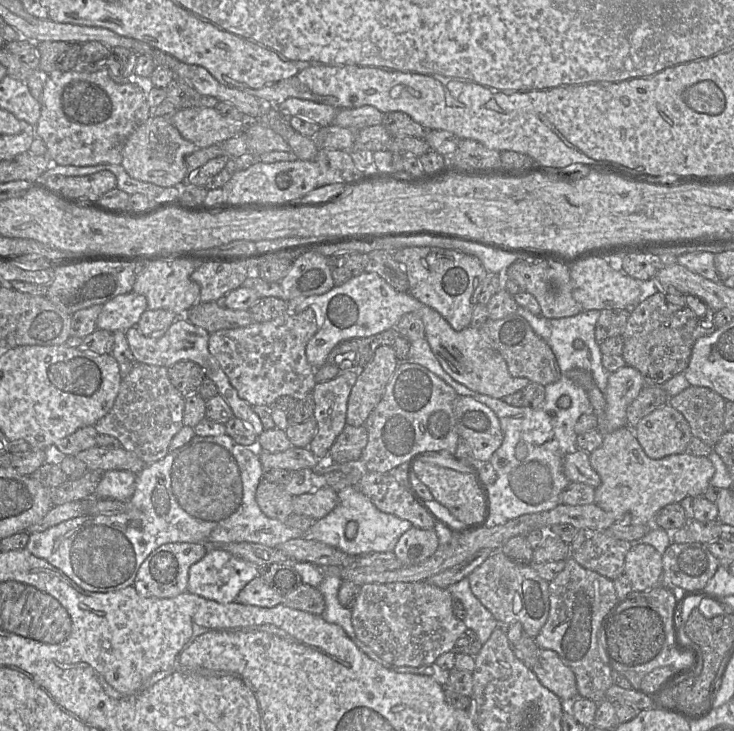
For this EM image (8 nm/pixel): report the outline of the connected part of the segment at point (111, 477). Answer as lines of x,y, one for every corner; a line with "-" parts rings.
110,470
102,474
95,490
97,499
128,502
136,489
137,474
127,470

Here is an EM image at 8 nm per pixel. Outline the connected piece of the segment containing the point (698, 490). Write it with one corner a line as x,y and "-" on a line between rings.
627,426
604,435
601,446
589,454
589,459
592,468
601,479
601,484
595,488
594,503
607,512
615,523
623,525
653,524
657,512
666,505
680,503
686,497
704,495
715,474
715,467
708,457
693,456
687,452
661,459
648,457
635,436
634,430

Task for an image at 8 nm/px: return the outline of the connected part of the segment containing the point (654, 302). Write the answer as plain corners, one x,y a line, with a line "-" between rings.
653,287
647,289
642,299
632,308
625,330
622,334
624,346
622,356
626,365
637,369
644,378
644,386
661,386
666,381
686,370
695,342
712,334
718,327
716,311
700,298
677,290
663,290

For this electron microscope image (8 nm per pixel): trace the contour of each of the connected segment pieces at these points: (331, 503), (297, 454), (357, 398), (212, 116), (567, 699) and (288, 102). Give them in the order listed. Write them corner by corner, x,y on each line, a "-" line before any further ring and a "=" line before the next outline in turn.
323,487
293,497
294,513
319,520
329,514
338,504
337,490
=
290,447
277,453
263,450
259,458
265,471
280,468
294,472
304,468
314,468
320,461
309,448
300,447
=
379,346
370,362
361,370
350,395
346,423
363,426
381,401
386,386
393,376
399,360
390,346
=
210,107
180,109
172,118
172,124
183,138
194,143
197,148
222,144
243,132
242,121
227,119
=
540,648
532,671
540,683
564,703
568,704
580,697
574,672
562,662
555,651
=
288,98
276,107
286,118
292,116
306,118
317,123
320,127
332,124
338,111
341,110
330,105
300,98

